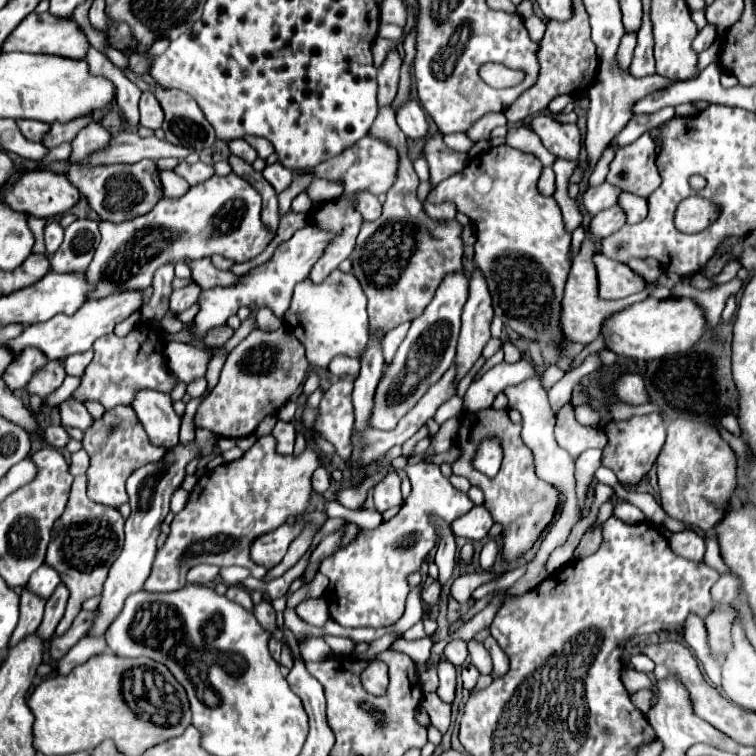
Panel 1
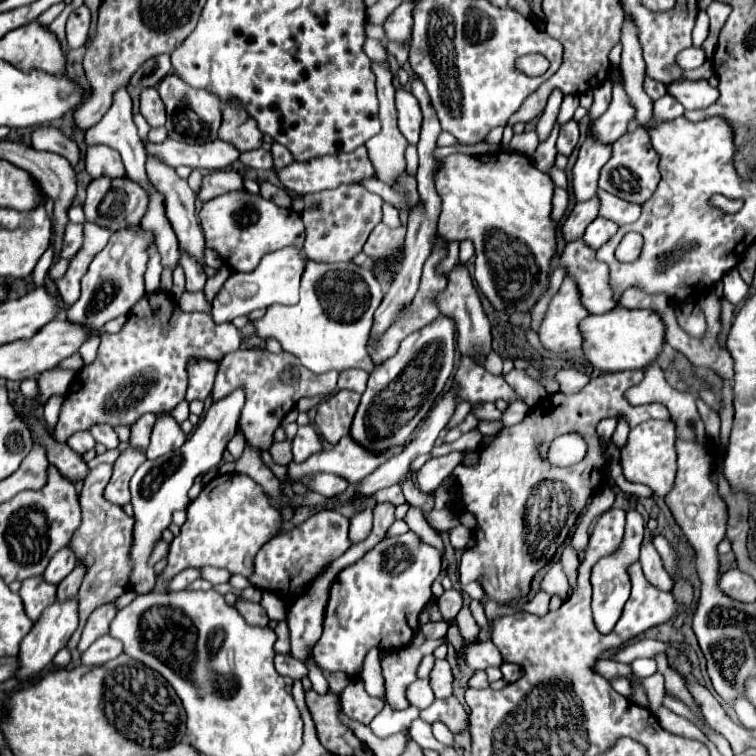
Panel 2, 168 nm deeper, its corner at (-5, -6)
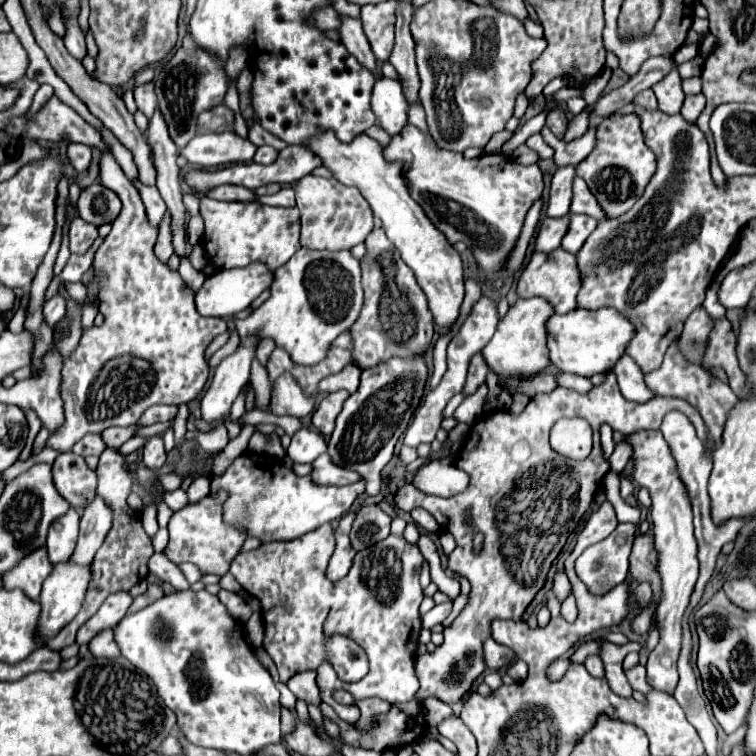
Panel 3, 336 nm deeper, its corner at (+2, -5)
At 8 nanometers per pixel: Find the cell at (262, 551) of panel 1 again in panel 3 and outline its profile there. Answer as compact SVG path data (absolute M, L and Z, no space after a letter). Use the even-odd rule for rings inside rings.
M322 524L318 530L312 530L300 538L288 540L288 542L266 542L266 544L260 544L256 550L240 552L230 566L230 574L242 584L242 588L262 602L264 626L266 626L264 650L274 660L280 674L280 682L288 682L288 678L296 672L316 670L324 658L332 662L338 678L342 678L344 682L356 682L362 678L362 674L368 672L368 658L356 642L344 636L332 636L324 640L324 634L322 634L322 624L332 606L332 582L326 580L324 570L334 552L334 544L336 540L334 540L332 524Z

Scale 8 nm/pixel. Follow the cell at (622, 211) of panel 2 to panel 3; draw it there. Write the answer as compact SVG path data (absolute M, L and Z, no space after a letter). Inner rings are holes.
M582 178L574 180L574 198L572 198L570 212L572 214L588 214L596 220L606 220L606 216L602 214L602 208L598 206L598 200L594 198L594 194L590 194L590 188L586 186L586 182Z

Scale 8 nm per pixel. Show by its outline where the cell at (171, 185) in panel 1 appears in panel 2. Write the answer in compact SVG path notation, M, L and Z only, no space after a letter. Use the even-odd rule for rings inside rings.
M147 157L147 175L151 179L151 183L165 195L165 215L169 219L177 239L179 239L179 247L185 249L189 255L195 255L197 261L201 265L203 263L203 249L205 249L205 239L203 239L203 231L199 227L199 219L195 215L195 193L189 189L187 181L181 179L173 167L165 165L161 159L157 157Z

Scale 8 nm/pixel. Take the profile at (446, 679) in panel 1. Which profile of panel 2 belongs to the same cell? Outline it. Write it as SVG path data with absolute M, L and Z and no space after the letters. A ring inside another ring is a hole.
M449 697L449 699L435 699L435 703L421 711L419 717L427 723L435 723L435 721L443 721L453 735L459 735L459 733L465 733L469 731L469 717L465 713L465 707L455 699L455 697Z

